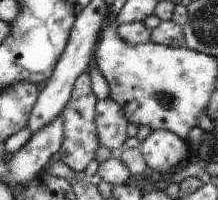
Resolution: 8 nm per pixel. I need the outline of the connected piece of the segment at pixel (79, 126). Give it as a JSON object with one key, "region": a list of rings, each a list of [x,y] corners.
{"region":[[[85,72],[78,75],[70,99],[68,99],[66,107],[64,107],[64,110],[61,112],[64,139],[62,139],[62,145],[60,145],[60,150],[57,154],[57,158],[64,163],[64,165],[68,165],[68,168],[73,173],[84,172],[90,161],[96,158],[96,150],[100,146],[98,133],[96,133],[96,125],[94,123],[96,103],[97,98],[91,89],[89,73]]]}

